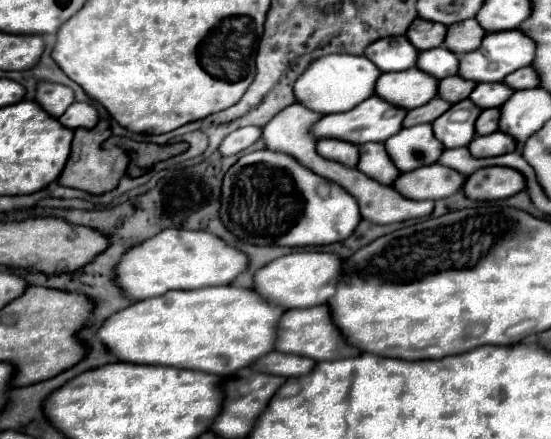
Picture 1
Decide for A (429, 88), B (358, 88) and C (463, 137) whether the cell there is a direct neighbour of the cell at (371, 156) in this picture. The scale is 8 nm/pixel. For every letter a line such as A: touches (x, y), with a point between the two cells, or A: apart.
A: apart
B: apart
C: apart

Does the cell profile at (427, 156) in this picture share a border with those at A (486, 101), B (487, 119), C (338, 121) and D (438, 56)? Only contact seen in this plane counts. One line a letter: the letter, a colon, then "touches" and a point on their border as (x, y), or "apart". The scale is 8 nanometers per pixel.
A: apart
B: apart
C: touches (392, 135)
D: apart

